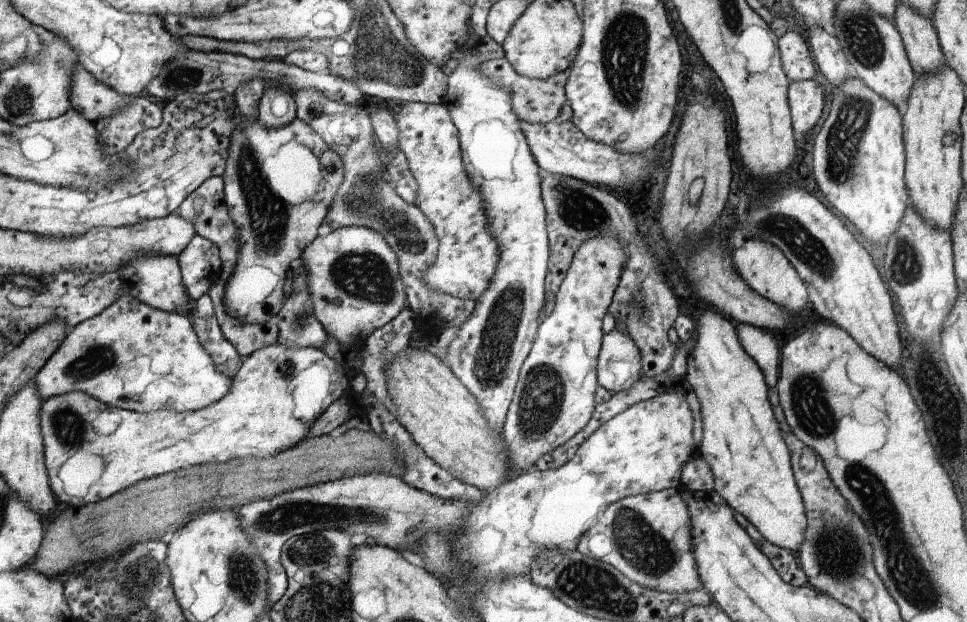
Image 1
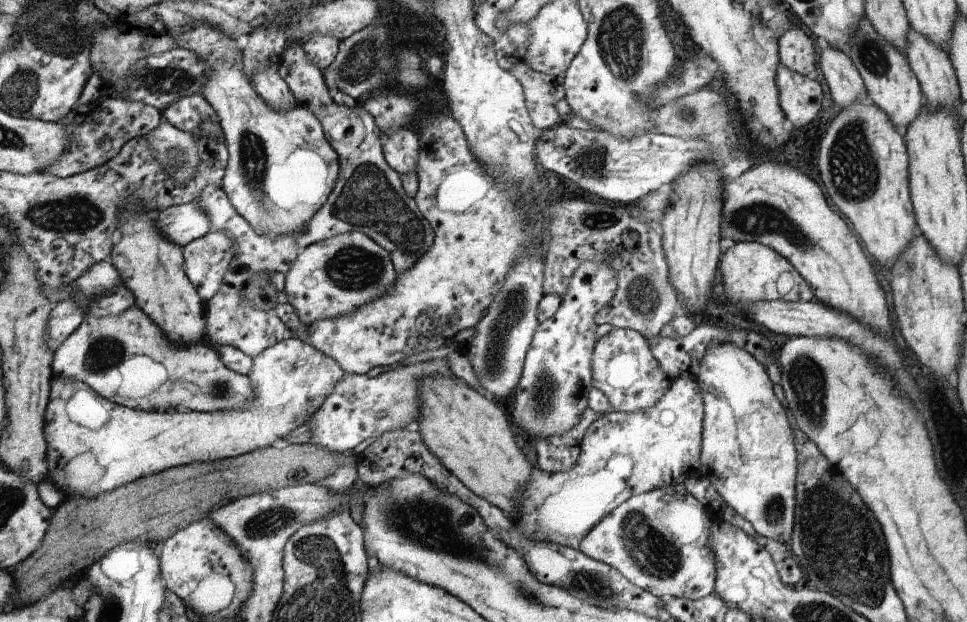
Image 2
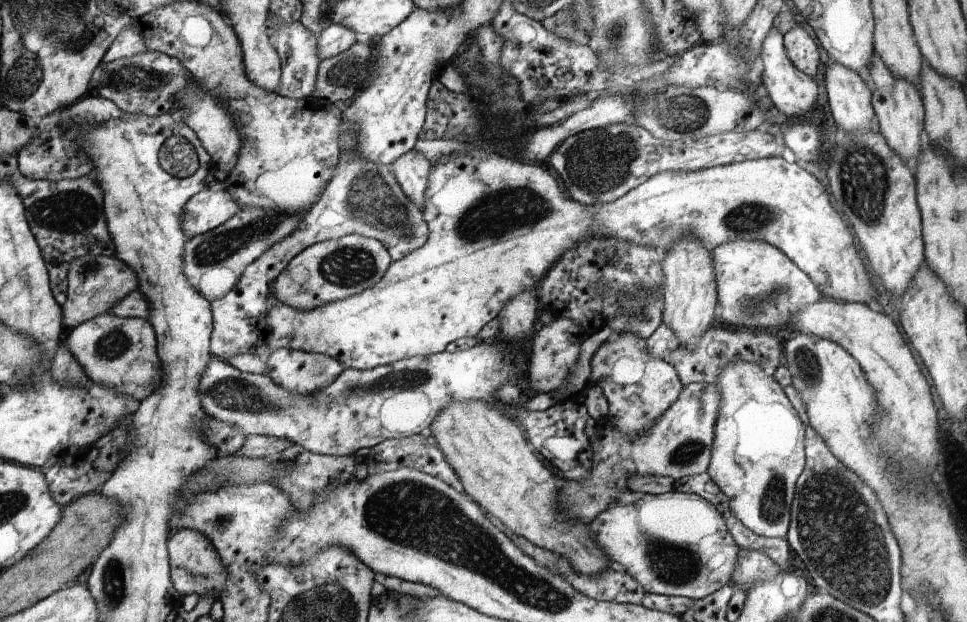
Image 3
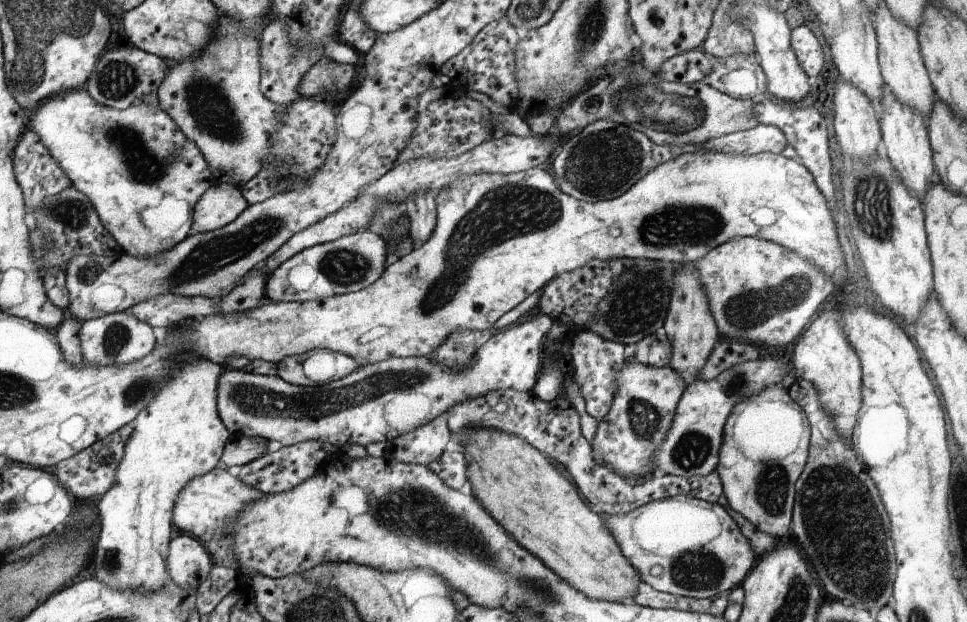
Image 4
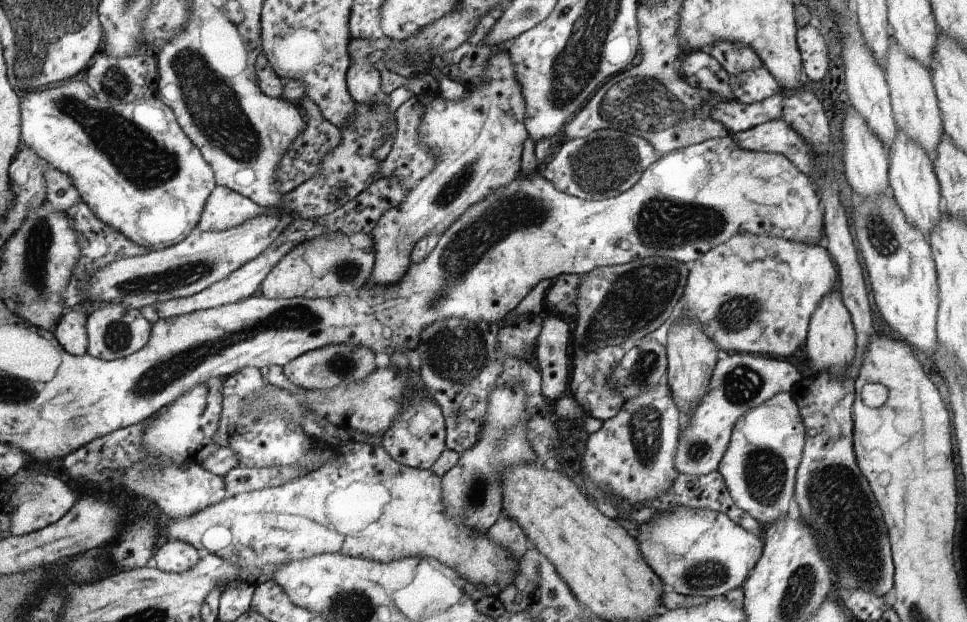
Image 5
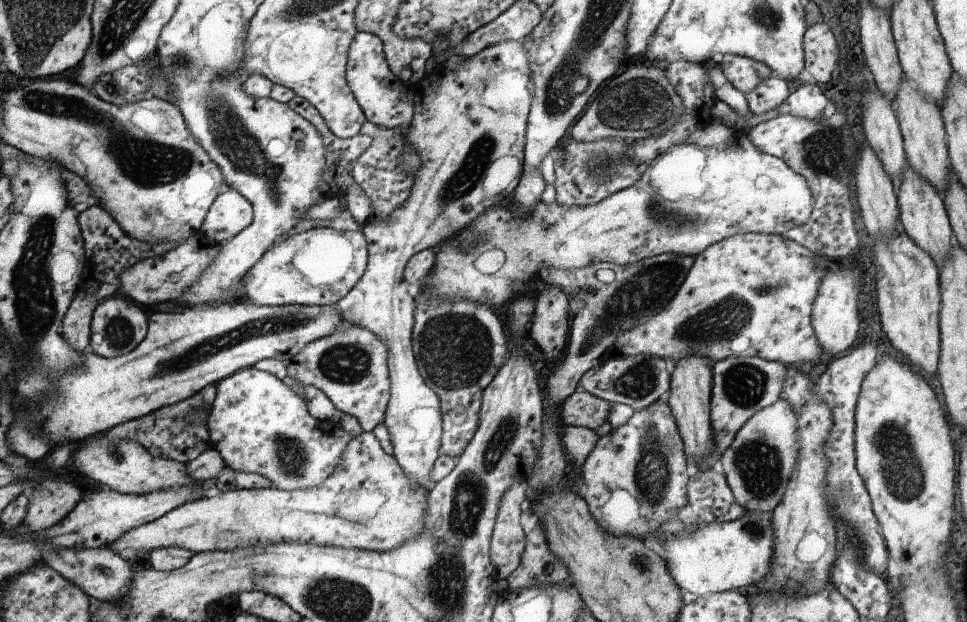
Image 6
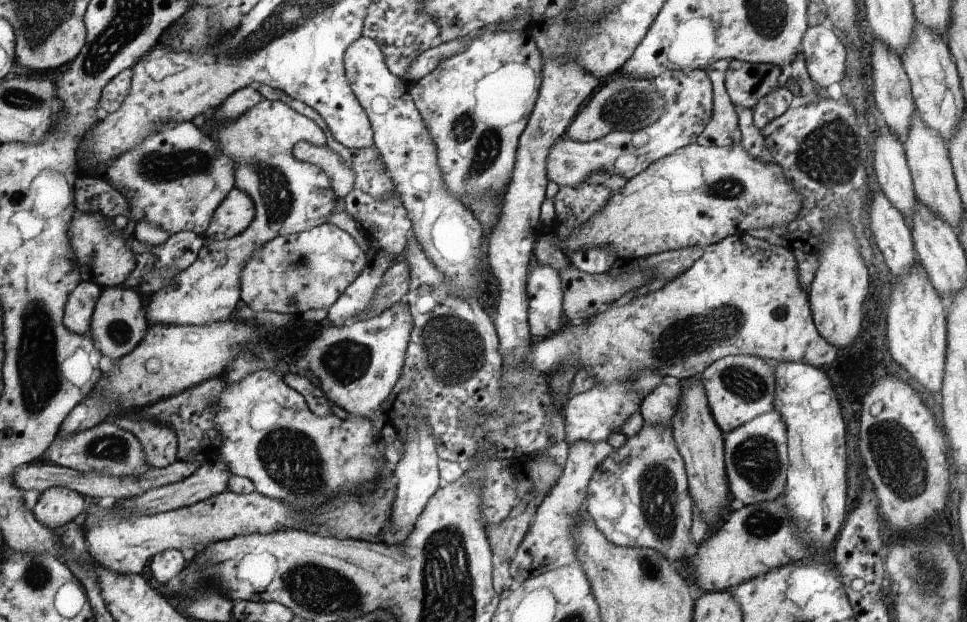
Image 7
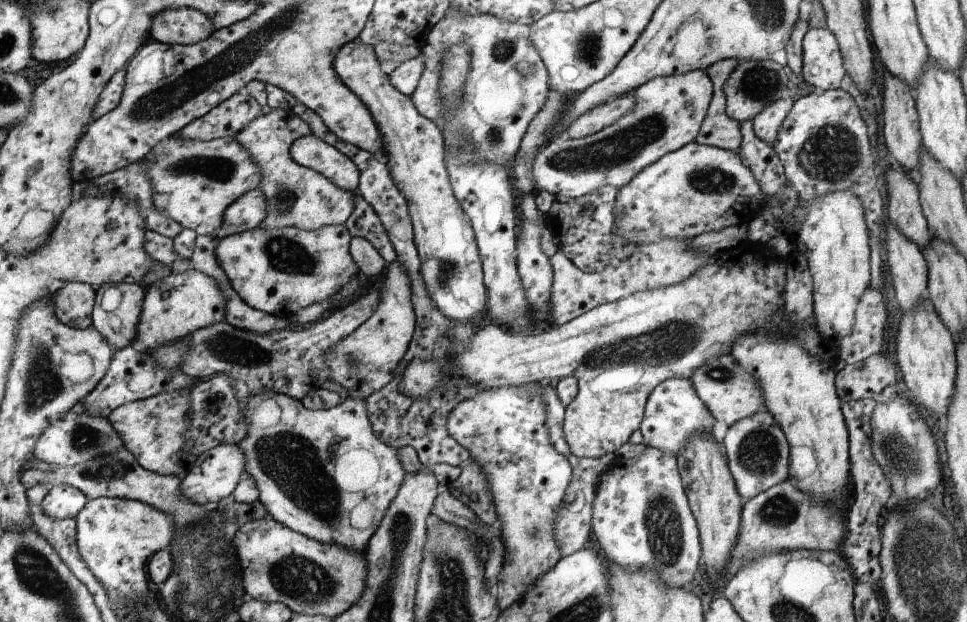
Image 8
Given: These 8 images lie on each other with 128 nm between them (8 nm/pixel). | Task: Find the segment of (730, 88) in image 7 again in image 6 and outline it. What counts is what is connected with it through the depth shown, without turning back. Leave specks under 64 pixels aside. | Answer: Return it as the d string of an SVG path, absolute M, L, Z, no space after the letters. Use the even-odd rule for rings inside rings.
M718 55L724 77L742 93L748 94L764 80L771 78L772 70L762 62L739 55Z

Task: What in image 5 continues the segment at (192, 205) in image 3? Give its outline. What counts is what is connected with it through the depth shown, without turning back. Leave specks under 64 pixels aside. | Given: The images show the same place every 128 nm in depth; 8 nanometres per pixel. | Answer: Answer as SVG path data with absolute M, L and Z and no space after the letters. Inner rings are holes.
M218 185L205 205L205 211L202 212L201 221L196 229L198 232L226 231L237 228L258 216L287 215L285 210L286 208L282 206L268 208L256 205L250 198Z

